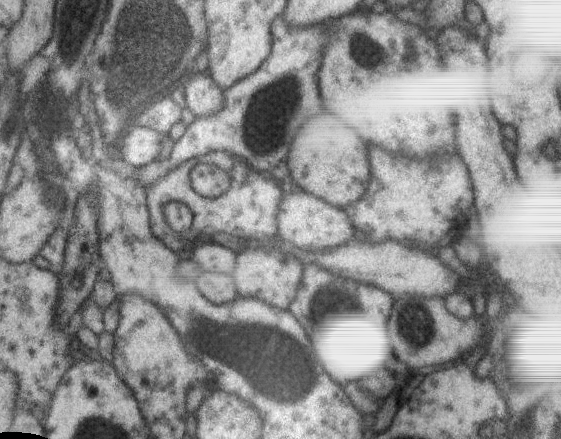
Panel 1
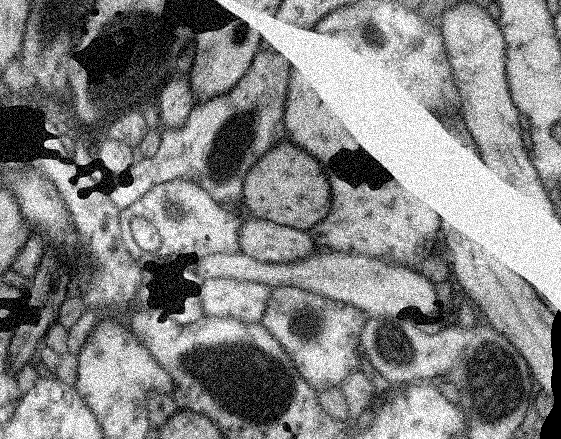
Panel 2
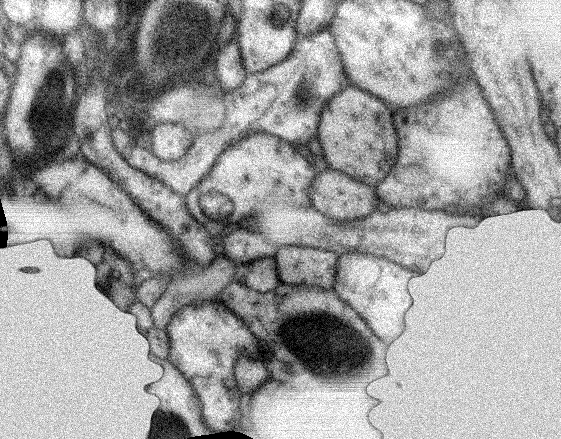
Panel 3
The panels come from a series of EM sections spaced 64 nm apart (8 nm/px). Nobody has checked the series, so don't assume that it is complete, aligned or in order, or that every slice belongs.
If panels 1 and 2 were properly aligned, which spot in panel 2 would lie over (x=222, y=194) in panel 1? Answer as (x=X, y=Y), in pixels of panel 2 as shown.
(x=185, y=222)

